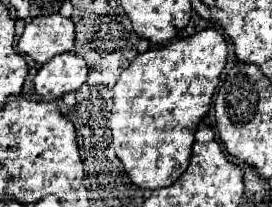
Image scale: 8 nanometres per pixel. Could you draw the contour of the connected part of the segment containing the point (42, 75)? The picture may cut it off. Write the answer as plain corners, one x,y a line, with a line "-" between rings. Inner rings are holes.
66,52
52,58
38,70
38,74
34,76
34,88
42,98
58,98
78,90
86,82
86,74
88,68
84,58
74,52

